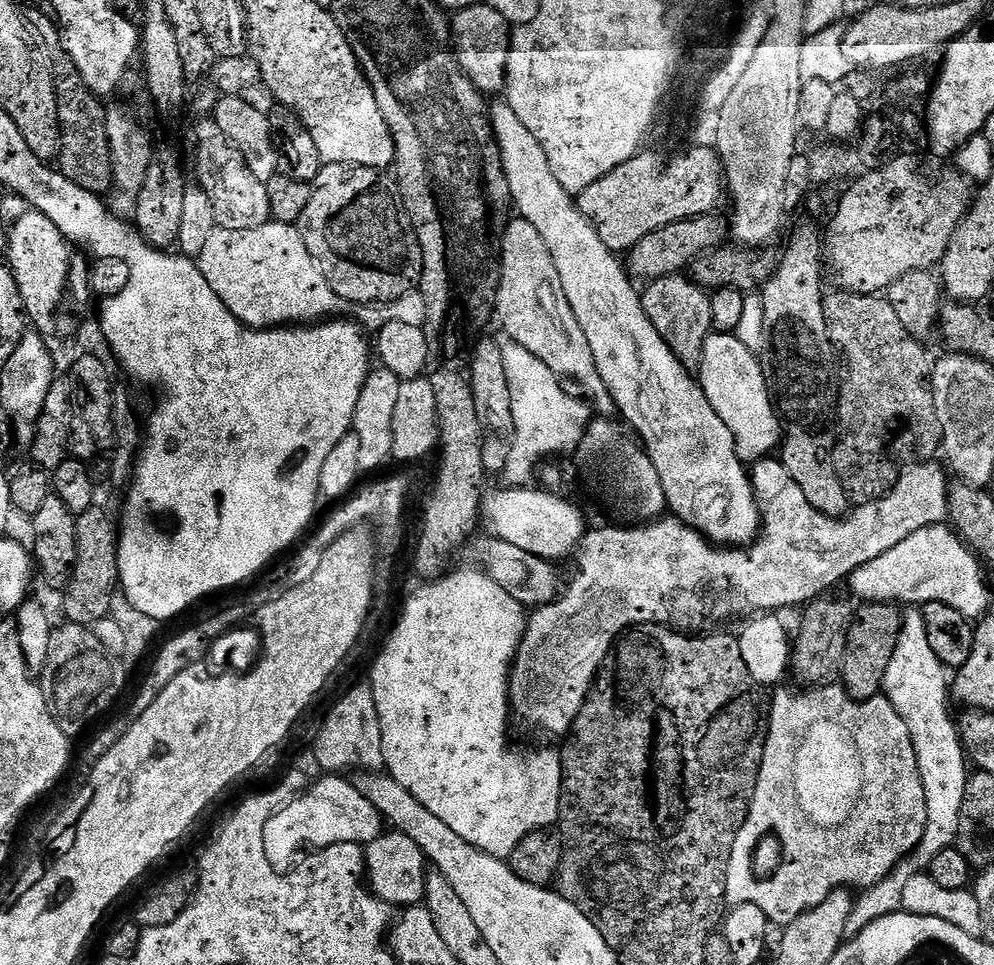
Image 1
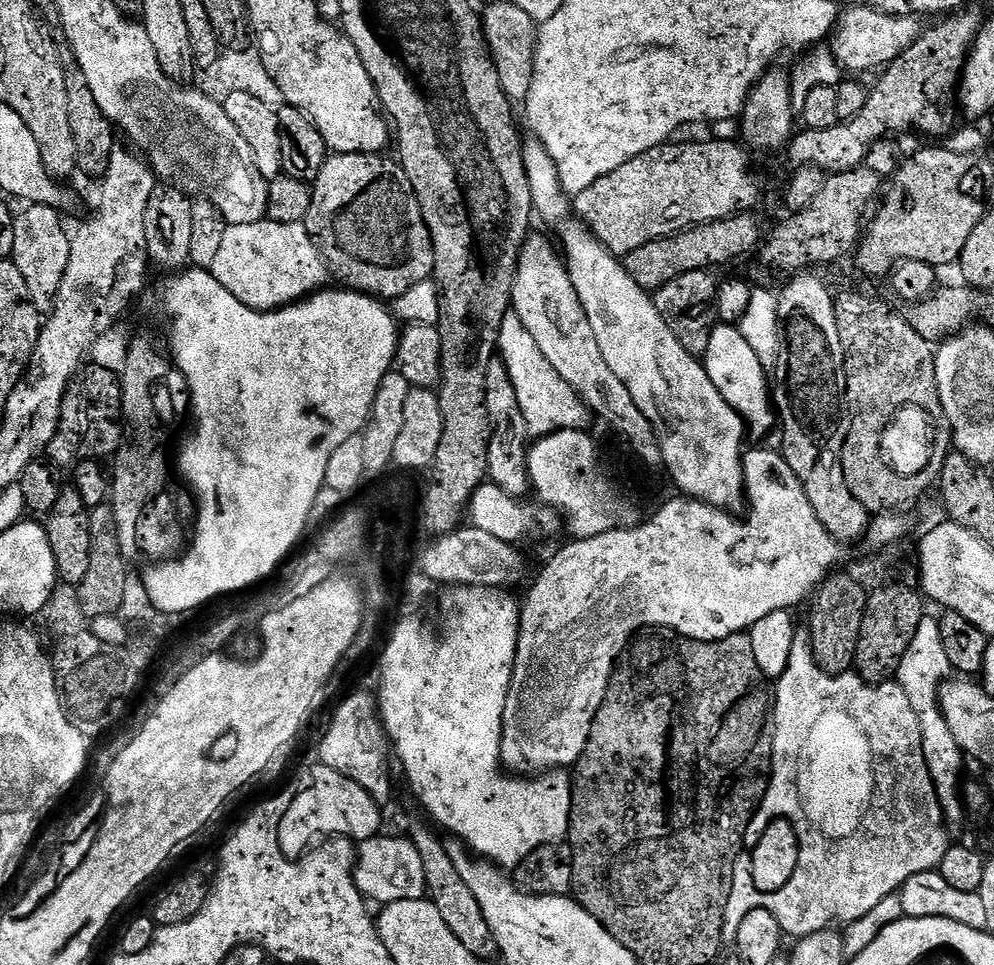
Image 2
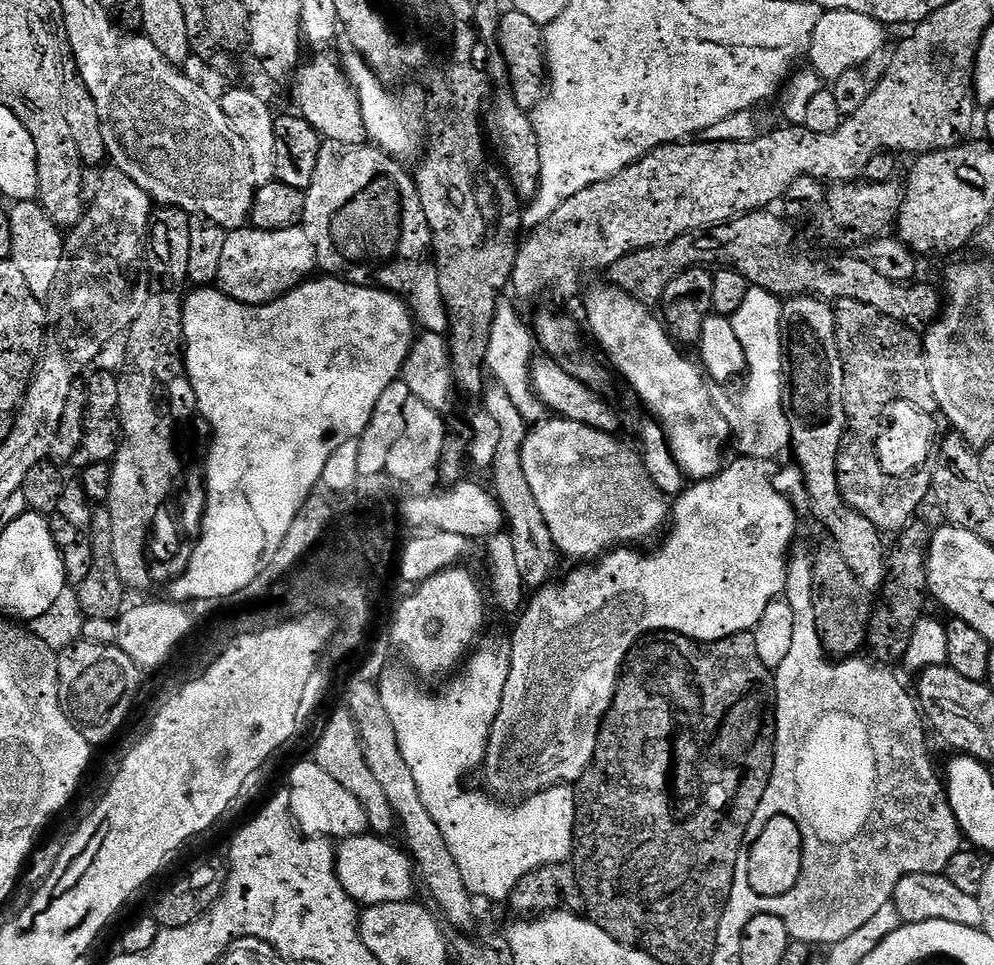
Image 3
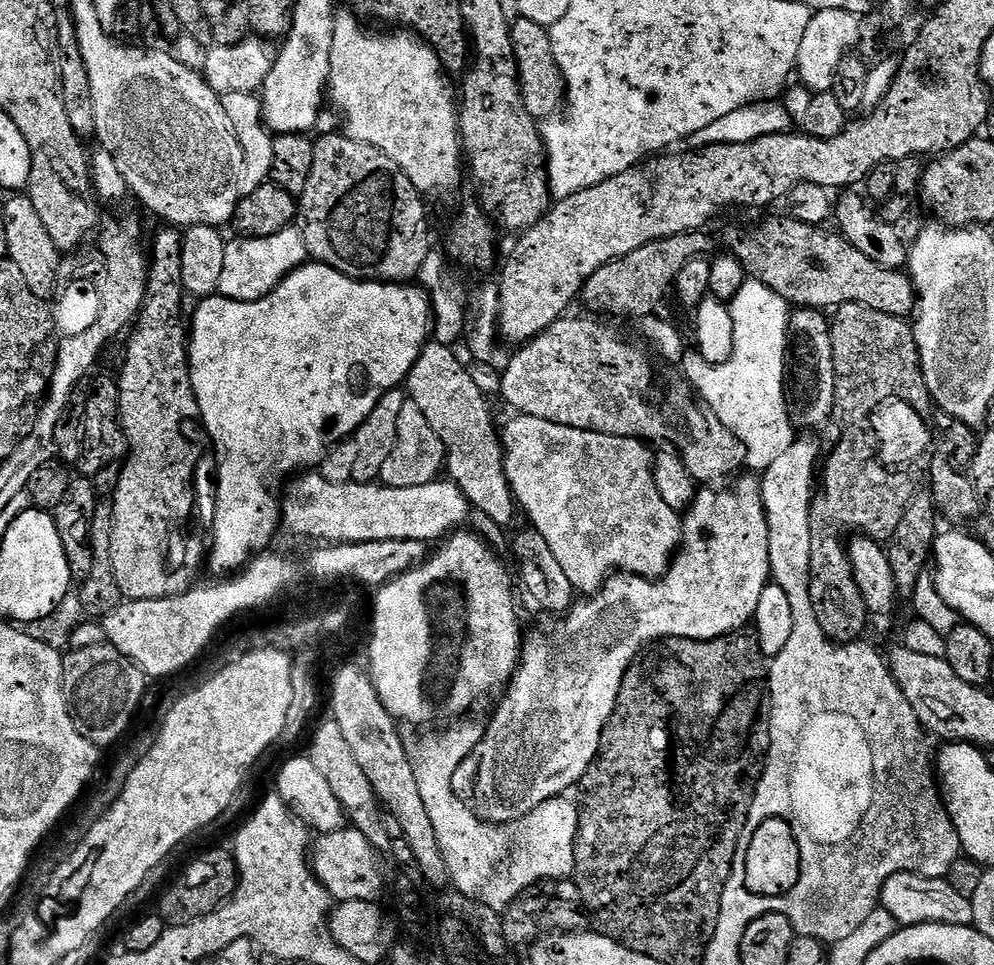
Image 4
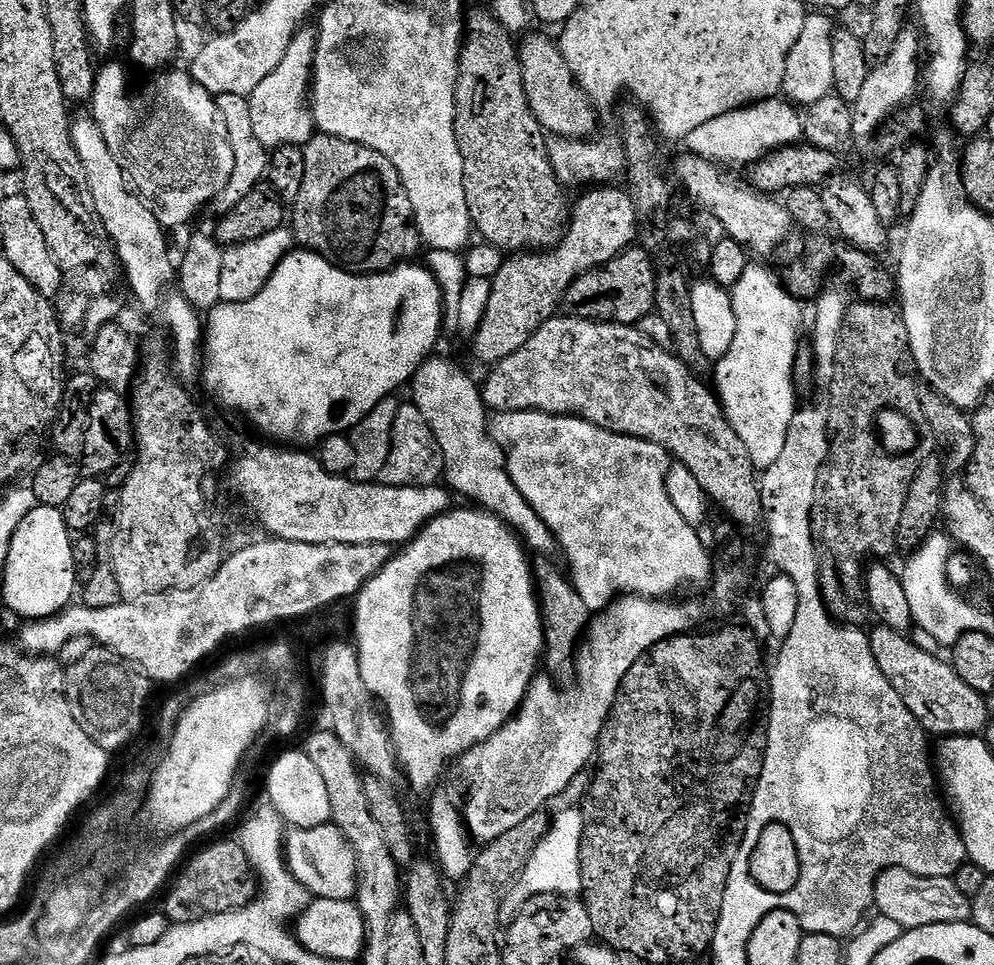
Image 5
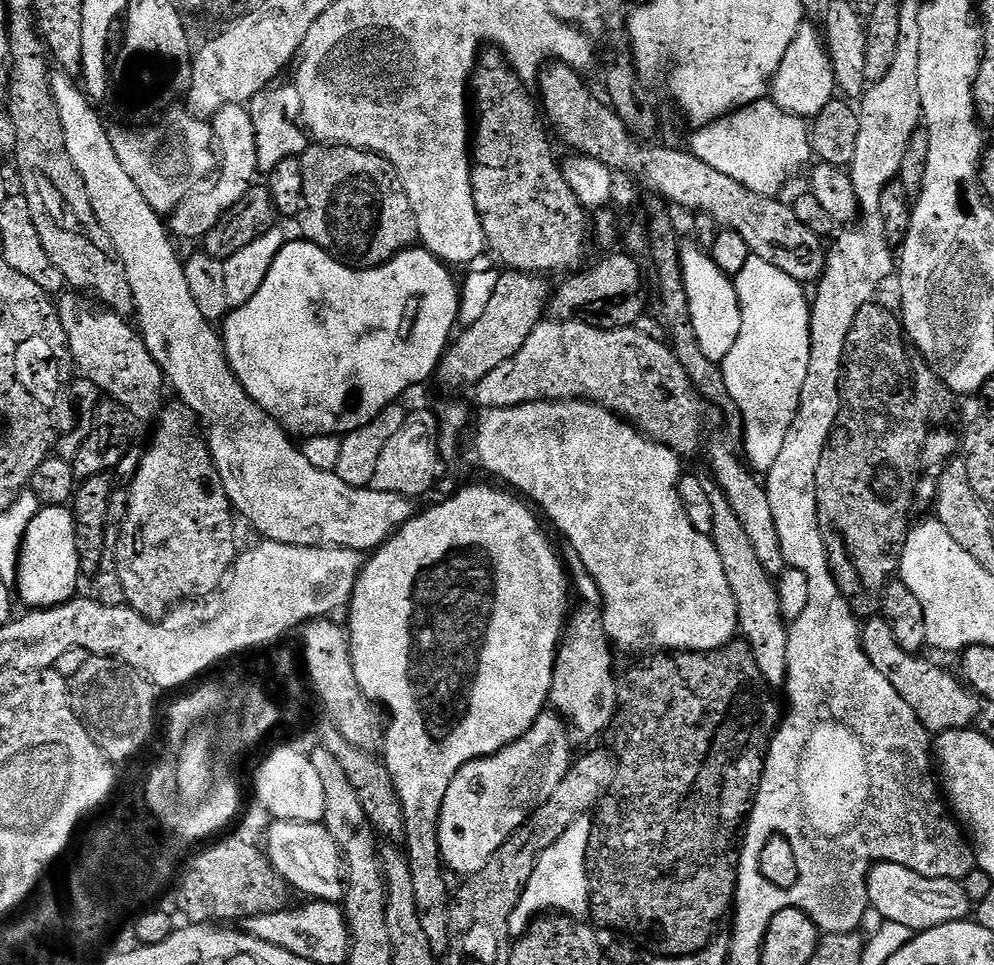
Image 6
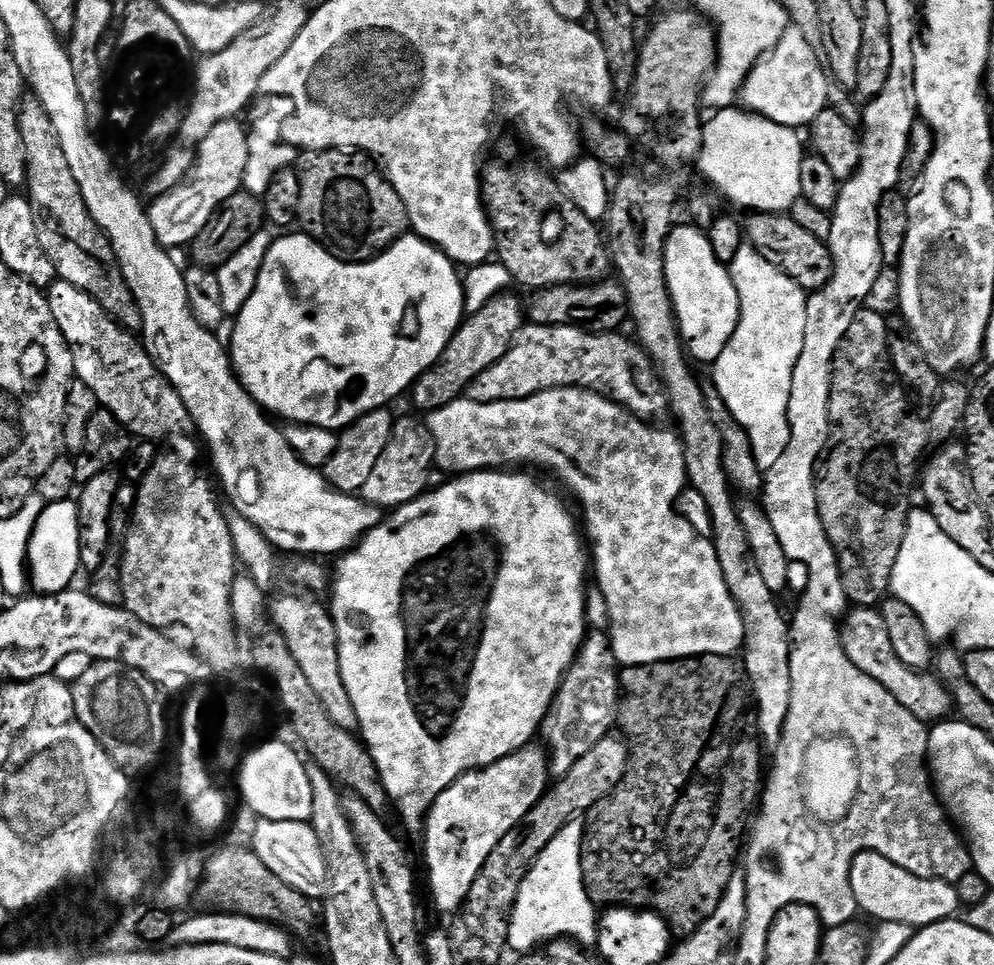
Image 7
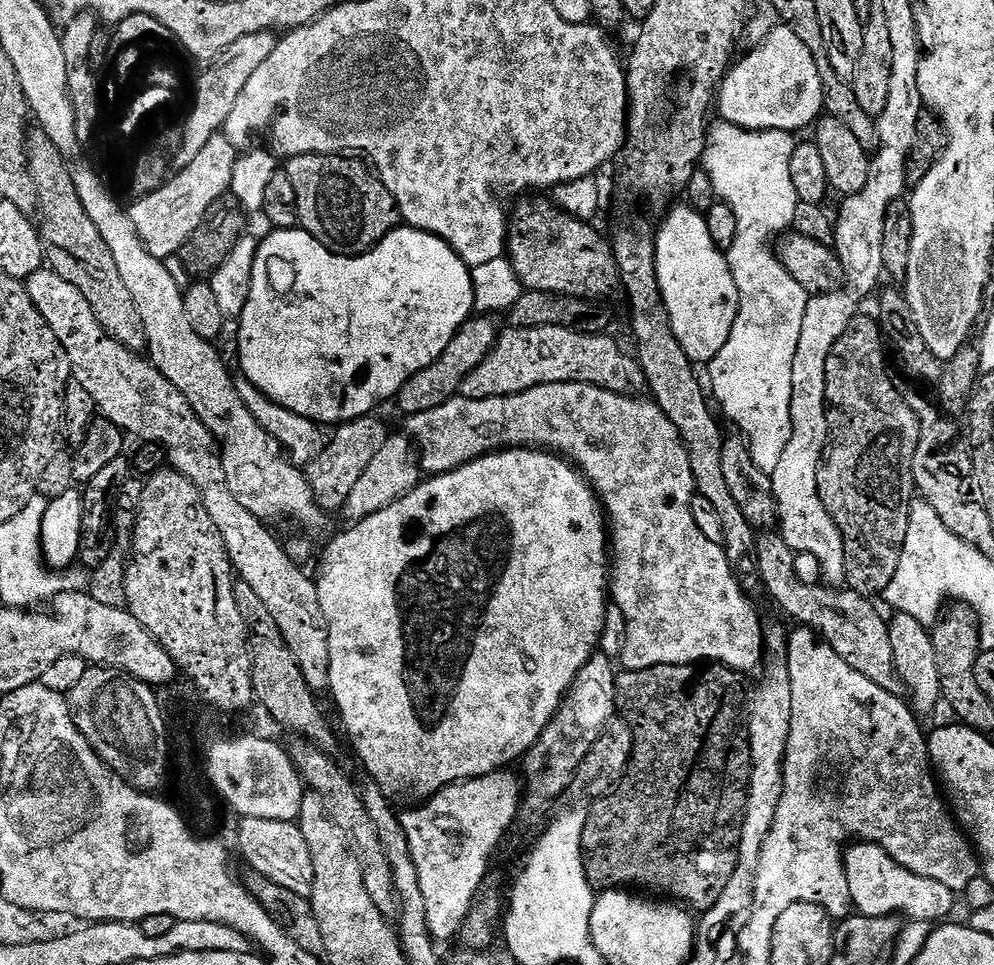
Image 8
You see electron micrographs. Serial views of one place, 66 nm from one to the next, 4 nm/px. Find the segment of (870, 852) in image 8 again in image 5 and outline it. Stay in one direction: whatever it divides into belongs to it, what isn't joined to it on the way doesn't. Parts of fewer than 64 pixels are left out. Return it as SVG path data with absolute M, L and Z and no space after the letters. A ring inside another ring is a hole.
M886 868L876 879L874 908L905 930L931 924L962 924L972 919L972 900L958 890L955 879L926 878L905 868Z

